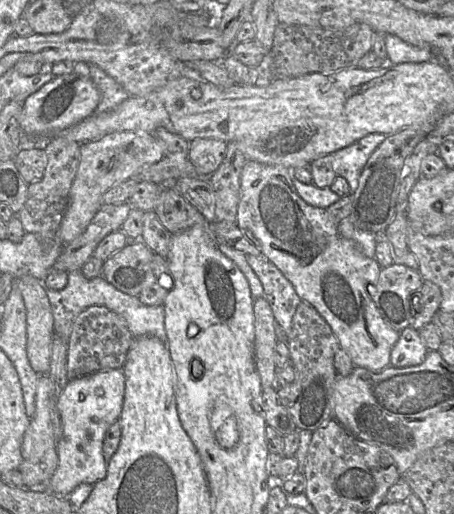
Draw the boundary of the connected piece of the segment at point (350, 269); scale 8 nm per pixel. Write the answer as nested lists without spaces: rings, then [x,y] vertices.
[[[251,159],[245,162],[240,175],[237,225],[291,282],[301,301],[309,303],[324,318],[354,366],[379,372],[390,366],[391,351],[400,332],[386,323],[369,294],[369,284],[375,284],[380,275],[379,263],[375,258],[365,256],[354,241],[342,237],[338,224],[326,209],[311,206],[300,197],[291,169]]]

